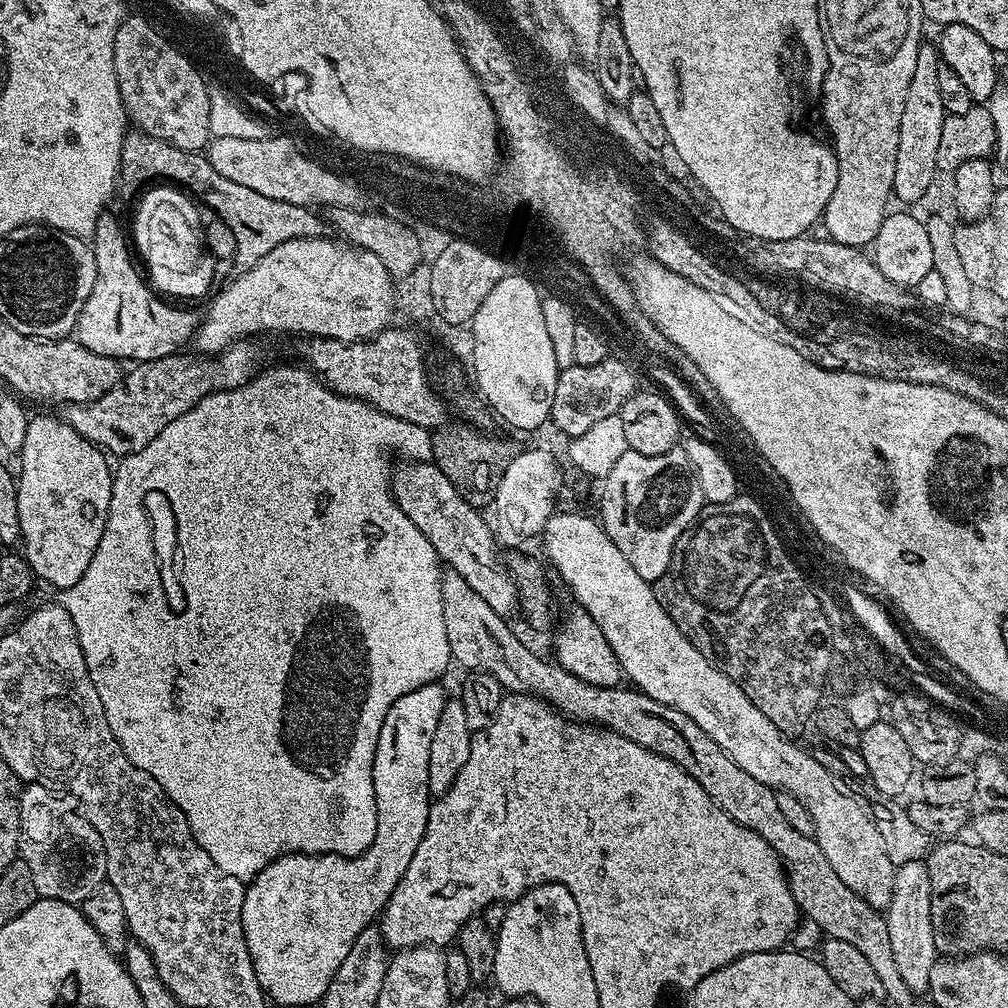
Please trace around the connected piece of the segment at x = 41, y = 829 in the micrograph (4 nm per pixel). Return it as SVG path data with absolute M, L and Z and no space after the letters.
M30 784L20 793L19 859L24 860L26 866L30 866L37 897L45 900L61 900L67 904L80 906L108 879L106 850L102 846L102 838L81 811L80 800L71 796L69 792L56 792L46 786Z

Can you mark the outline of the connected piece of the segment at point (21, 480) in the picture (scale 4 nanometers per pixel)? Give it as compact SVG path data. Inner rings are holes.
M33 415L29 419L23 448L18 454L20 472L16 476L22 552L33 575L57 590L73 588L81 580L88 572L90 559L96 556L98 542L104 538L106 518L112 506L114 475L107 459L103 449L82 438L61 417Z

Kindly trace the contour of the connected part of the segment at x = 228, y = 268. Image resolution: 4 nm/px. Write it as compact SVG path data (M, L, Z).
M139 130L129 131L120 147L118 196L128 200L157 182L179 186L189 197L195 198L201 205L206 204L229 228L236 250L232 264L222 264L220 273L217 273L215 283L220 286L237 280L242 273L250 270L250 266L270 254L274 246L282 246L282 242L290 242L294 238L318 238L325 231L323 218L315 216L311 207L266 198L266 194L258 194L258 190L249 190L238 182L230 182L230 178L222 178L222 174L210 166L207 155L178 150L178 146Z

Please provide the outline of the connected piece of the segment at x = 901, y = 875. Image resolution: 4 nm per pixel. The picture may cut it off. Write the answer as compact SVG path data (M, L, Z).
M915 860L899 865L894 878L894 894L890 898L886 909L886 919L890 930L890 947L894 949L894 963L898 966L898 974L909 990L917 994L927 993L930 986L930 970L938 959L934 946L934 926L930 906L932 905L932 891L930 890L930 874L924 860Z

